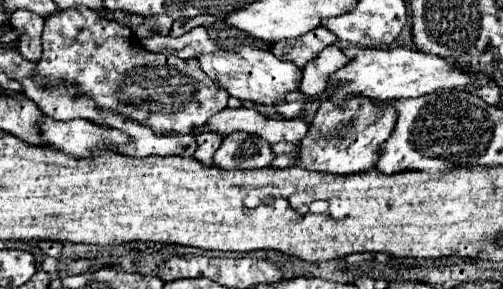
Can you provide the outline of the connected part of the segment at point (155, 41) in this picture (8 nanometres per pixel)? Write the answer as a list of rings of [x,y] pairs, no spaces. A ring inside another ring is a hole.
[[[205,26],[193,28],[179,38],[173,38],[169,34],[163,36],[163,34],[155,32],[155,34],[141,38],[139,44],[149,52],[173,54],[179,58],[195,58],[195,56],[199,56],[199,52],[215,52],[215,42],[209,38]]]

